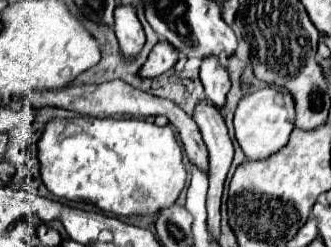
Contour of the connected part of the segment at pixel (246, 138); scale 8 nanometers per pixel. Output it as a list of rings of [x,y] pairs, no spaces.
[[[267,86],[263,90],[257,90],[257,92],[241,98],[241,102],[235,110],[233,126],[235,126],[235,138],[245,154],[245,160],[249,160],[249,162],[263,160],[263,158],[269,158],[275,152],[279,152],[287,144],[291,130],[295,128],[293,122],[295,122],[293,98],[291,98],[291,94],[281,92],[275,86]]]

